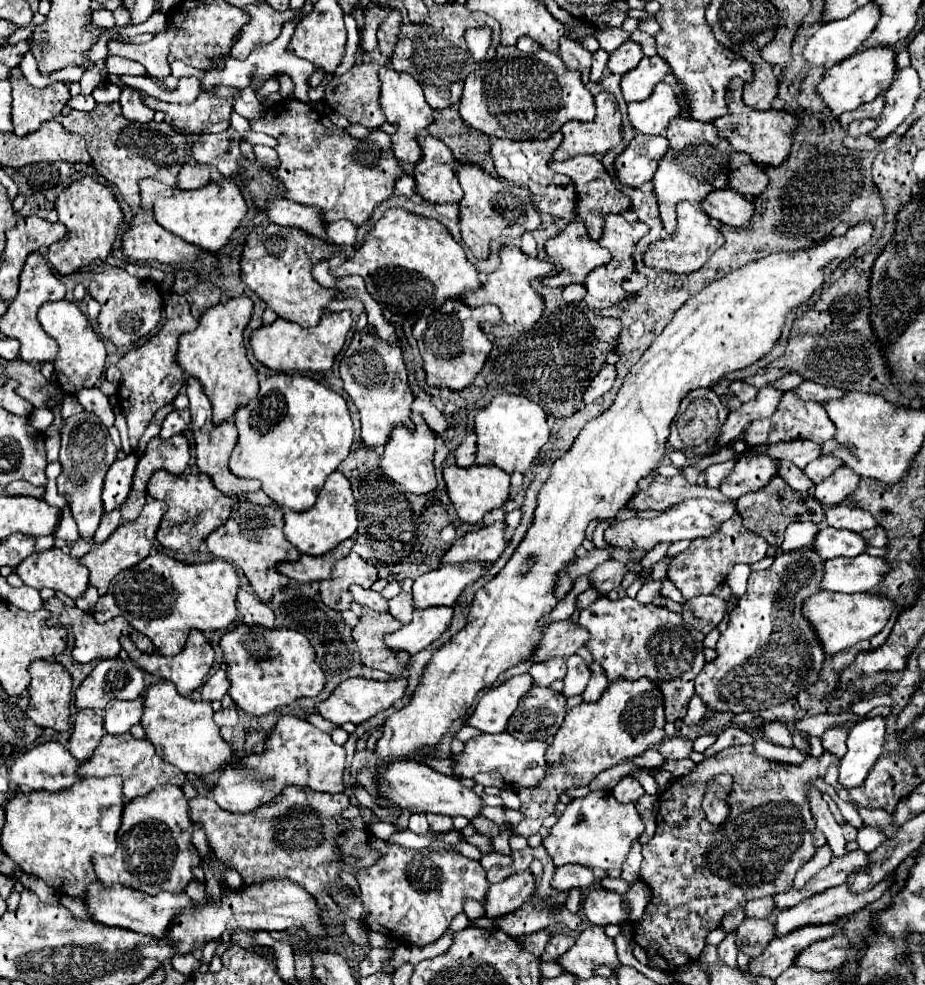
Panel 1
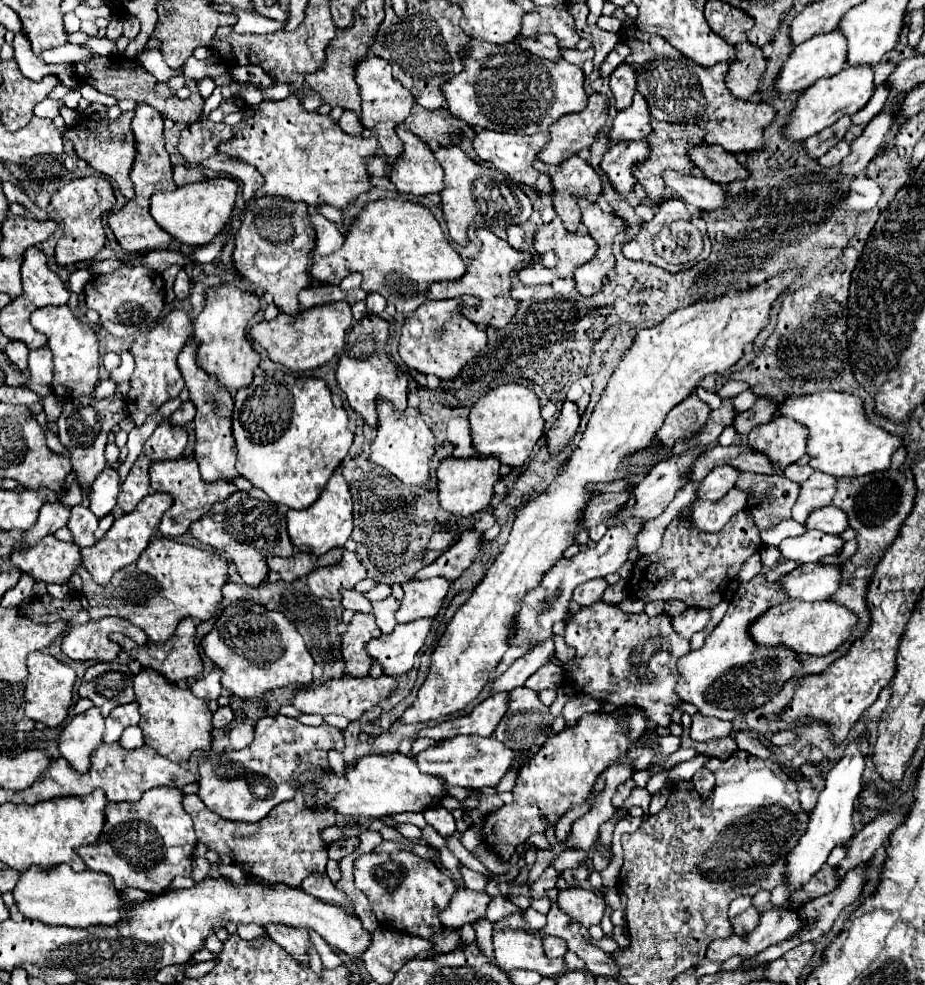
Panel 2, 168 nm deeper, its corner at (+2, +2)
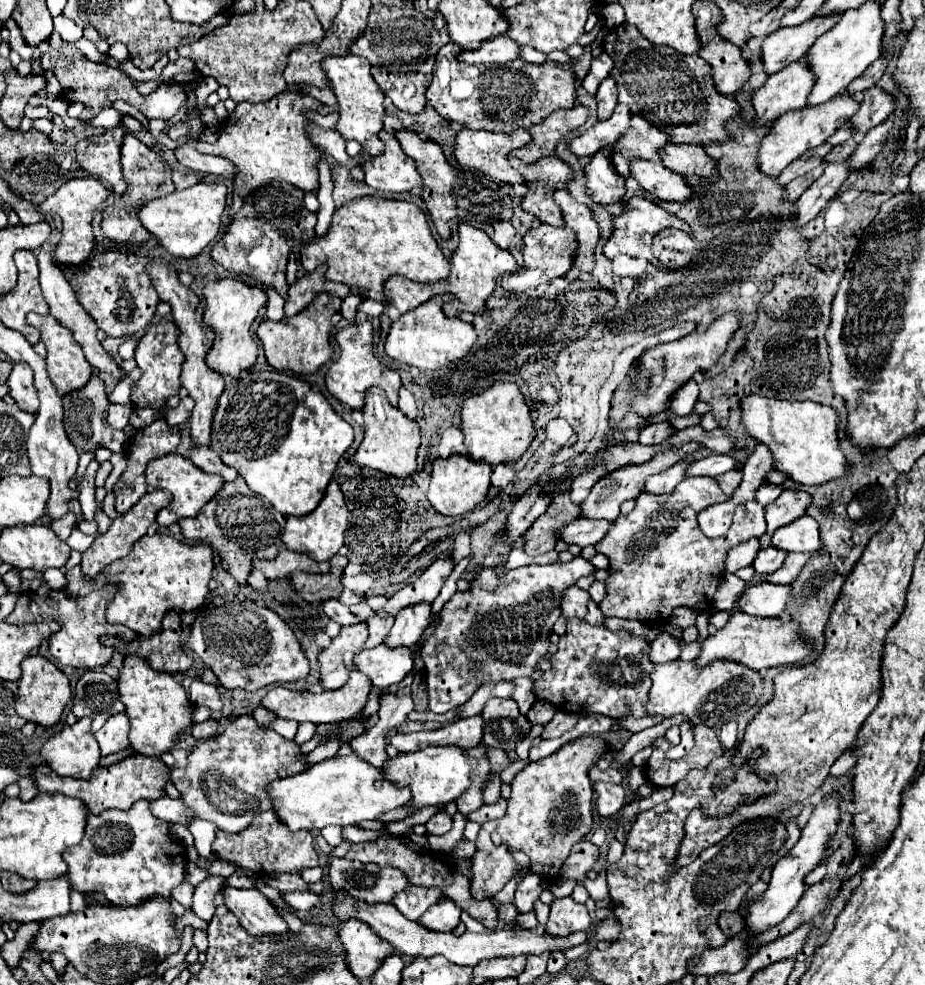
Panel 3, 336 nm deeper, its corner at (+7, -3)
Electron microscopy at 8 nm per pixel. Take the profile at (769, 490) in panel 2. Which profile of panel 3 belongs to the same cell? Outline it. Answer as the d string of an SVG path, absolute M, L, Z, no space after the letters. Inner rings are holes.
M729 471L729 473L723 473L721 477L717 477L715 481L723 487L725 495L731 495L733 489L737 489L741 485L741 473L739 471Z

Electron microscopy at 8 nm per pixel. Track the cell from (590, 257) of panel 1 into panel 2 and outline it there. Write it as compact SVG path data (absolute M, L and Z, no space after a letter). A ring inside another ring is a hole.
M559 217L548 224L543 224L536 231L533 241L534 256L530 265L526 265L518 272L520 281L526 286L546 285L558 278L572 278L574 270L588 260L594 258L598 244L590 234L572 234L564 227ZM536 260L540 260L536 263Z

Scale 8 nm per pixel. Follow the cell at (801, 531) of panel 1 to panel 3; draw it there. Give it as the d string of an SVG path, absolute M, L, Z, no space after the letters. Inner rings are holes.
M749 539L749 541L729 549L729 555L725 557L725 563L723 563L723 571L725 573L735 573L737 569L741 569L745 565L751 565L759 547L761 547L759 539Z

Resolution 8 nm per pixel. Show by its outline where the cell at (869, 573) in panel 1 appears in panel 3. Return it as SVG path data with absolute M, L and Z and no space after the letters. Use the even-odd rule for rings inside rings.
M753 583L741 593L737 609L753 617L777 617L785 611L789 597L791 597L789 585Z

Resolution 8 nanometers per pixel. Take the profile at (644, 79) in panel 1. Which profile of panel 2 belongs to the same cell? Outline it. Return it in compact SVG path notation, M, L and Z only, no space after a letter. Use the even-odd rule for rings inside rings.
M624 62L610 74L610 90L614 92L618 110L630 106L630 100L636 94L636 72L630 68L630 64Z

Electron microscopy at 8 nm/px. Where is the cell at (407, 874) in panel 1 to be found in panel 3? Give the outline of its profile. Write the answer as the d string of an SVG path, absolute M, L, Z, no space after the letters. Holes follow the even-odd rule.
M349 859L329 861L327 883L335 891L349 891L351 897L367 903L391 903L393 895L409 885L407 877L399 869L383 869L375 863Z

